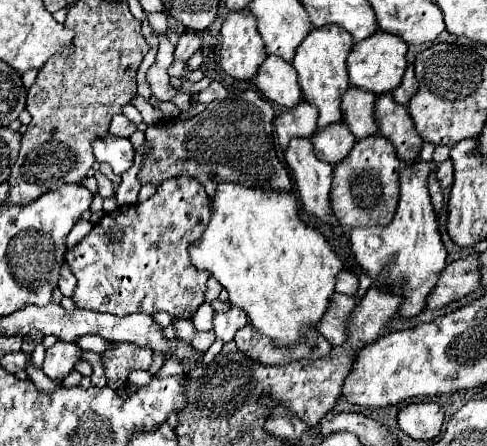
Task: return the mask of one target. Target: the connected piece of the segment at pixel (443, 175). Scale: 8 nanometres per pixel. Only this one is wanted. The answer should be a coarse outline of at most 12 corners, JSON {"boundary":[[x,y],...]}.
{"boundary":[[451,159],[438,164],[437,177],[443,189],[453,185]]}

